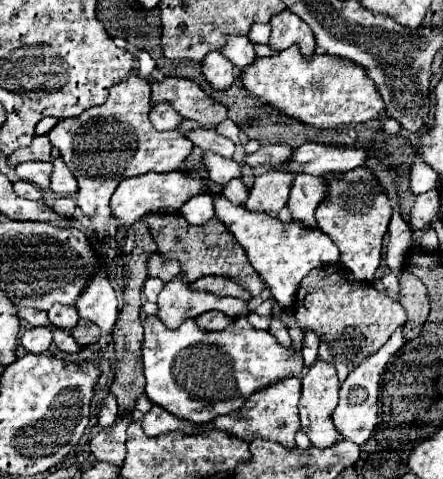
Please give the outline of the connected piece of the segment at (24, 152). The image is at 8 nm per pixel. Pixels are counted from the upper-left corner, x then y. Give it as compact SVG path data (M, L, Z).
M46 135L34 137L32 145L16 151L16 155L12 155L12 159L8 159L8 163L14 167L16 163L24 163L24 161L50 161L52 159L50 149L52 149L52 145Z

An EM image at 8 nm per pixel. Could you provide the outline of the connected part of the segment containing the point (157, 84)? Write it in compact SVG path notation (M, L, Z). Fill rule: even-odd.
M166 77L152 83L152 99L168 101L182 117L214 127L228 117L228 107L216 103L206 91L192 79Z

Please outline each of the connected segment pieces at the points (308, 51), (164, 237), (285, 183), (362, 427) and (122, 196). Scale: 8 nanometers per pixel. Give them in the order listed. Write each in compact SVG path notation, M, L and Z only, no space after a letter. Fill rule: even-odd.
M280 11L272 17L272 35L270 35L270 47L272 49L288 49L290 45L300 45L302 55L312 55L314 53L314 35L310 27L292 11Z
M162 213L162 215L152 215L146 223L150 227L150 233L152 233L156 245L158 245L158 253L164 259L176 259L182 263L184 281L192 283L204 275L224 275L224 277L230 277L232 281L236 281L238 285L242 285L244 289L248 289L252 297L258 297L266 289L260 275L248 263L244 249L236 243L236 239L228 231L228 227L222 221L218 221L216 217L204 225L190 225L178 213L174 213L174 215Z
M264 171L256 177L250 191L250 199L244 203L248 211L260 211L276 215L288 201L292 177L280 171Z
M398 327L392 337L380 347L378 353L374 353L372 357L364 359L348 377L346 381L342 383L340 387L340 401L338 401L338 407L332 415L334 419L334 425L336 429L342 433L344 439L350 439L354 441L356 445L362 445L370 439L370 425L372 425L372 417L376 417L376 411L378 411L378 393L380 393L380 379L382 379L382 371L388 363L388 359L406 343L404 339L404 327Z
M150 171L142 177L120 181L120 187L116 187L116 191L110 199L110 207L112 207L112 213L118 217L120 225L132 225L134 221L138 221L146 213L154 213L158 209L160 211L180 209L184 201L188 201L192 195L198 195L202 191L210 193L210 187L204 185L200 177L186 177L180 171L172 171L172 173L154 173L154 171Z

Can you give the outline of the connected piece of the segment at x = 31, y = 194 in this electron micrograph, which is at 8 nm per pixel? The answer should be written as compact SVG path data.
M16 181L14 183L14 191L20 195L21 198L37 201L42 198L40 188L30 182Z

